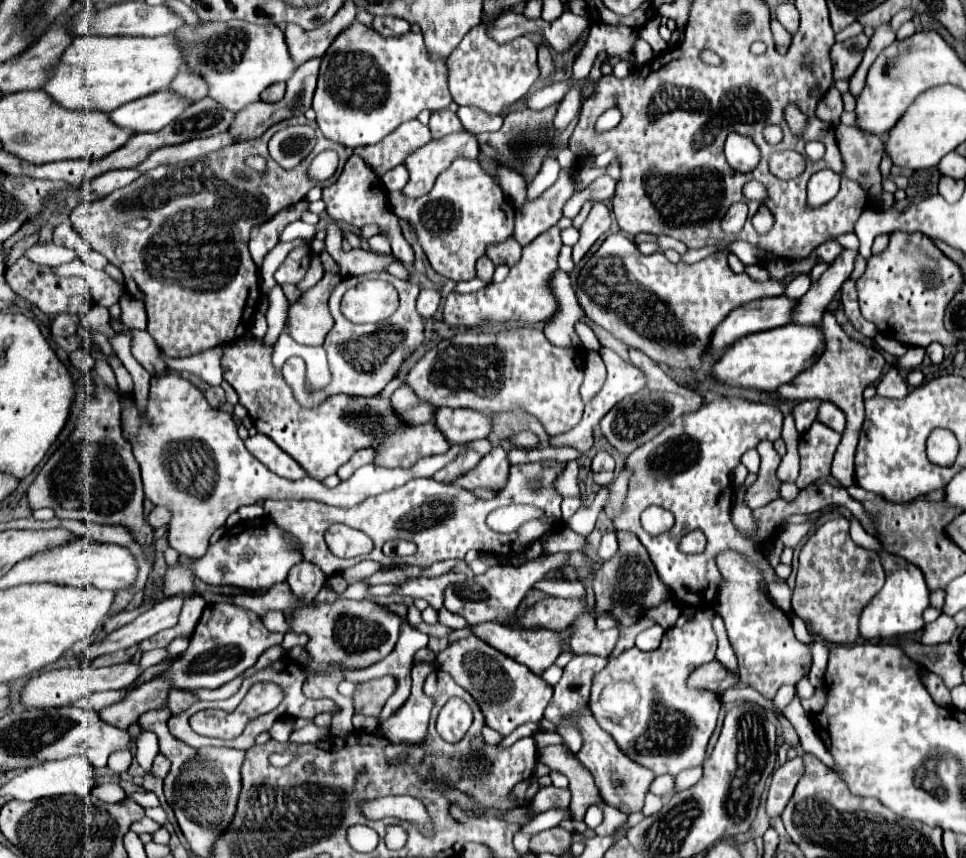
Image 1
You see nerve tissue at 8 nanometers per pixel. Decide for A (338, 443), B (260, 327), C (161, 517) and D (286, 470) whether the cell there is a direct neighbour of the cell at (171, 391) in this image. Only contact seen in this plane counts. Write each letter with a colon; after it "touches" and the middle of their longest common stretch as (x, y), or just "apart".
A: touches (413, 463)
B: apart
C: touches (169, 508)
D: touches (268, 468)

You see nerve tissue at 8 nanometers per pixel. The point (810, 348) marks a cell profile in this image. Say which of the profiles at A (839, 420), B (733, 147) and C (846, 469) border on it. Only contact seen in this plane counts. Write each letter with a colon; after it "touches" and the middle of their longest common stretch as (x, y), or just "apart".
A: apart
B: apart
C: touches (812, 364)

